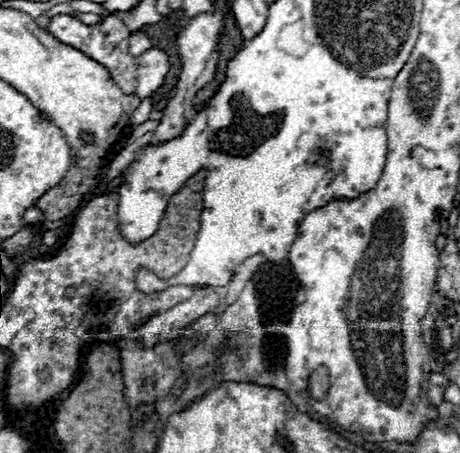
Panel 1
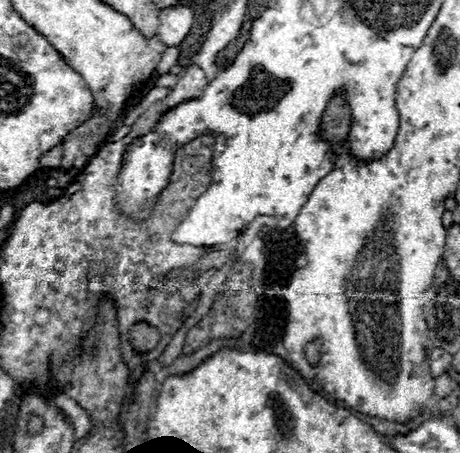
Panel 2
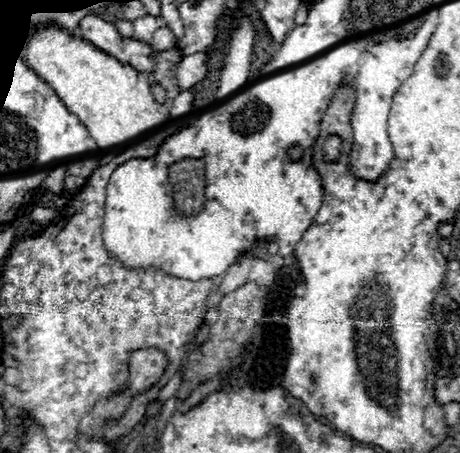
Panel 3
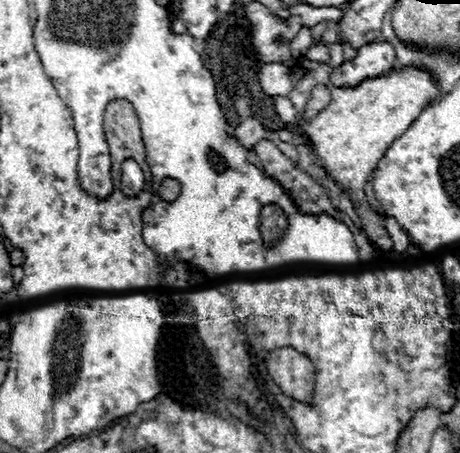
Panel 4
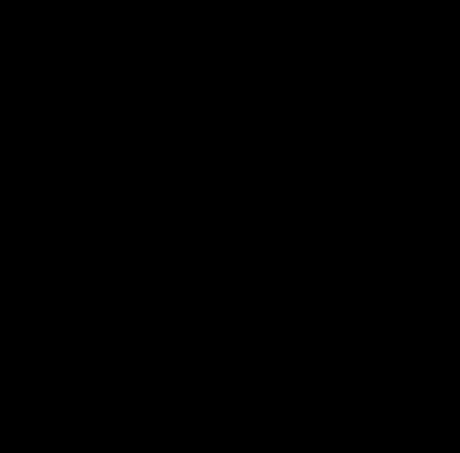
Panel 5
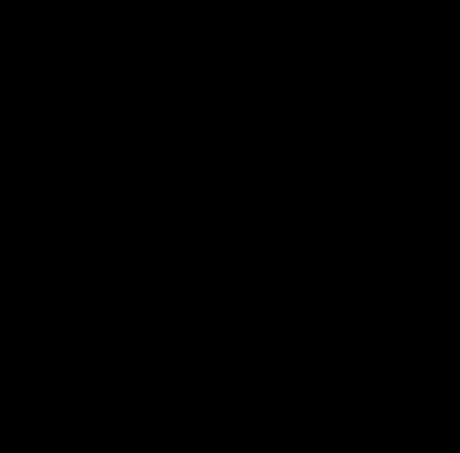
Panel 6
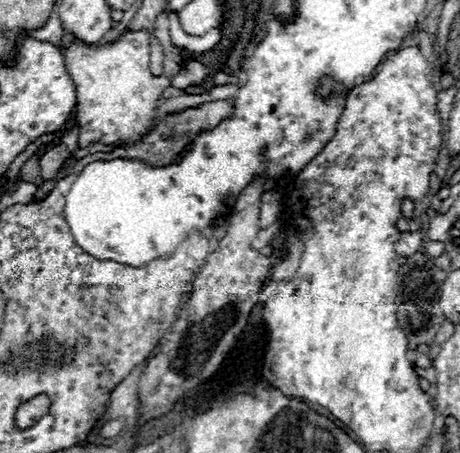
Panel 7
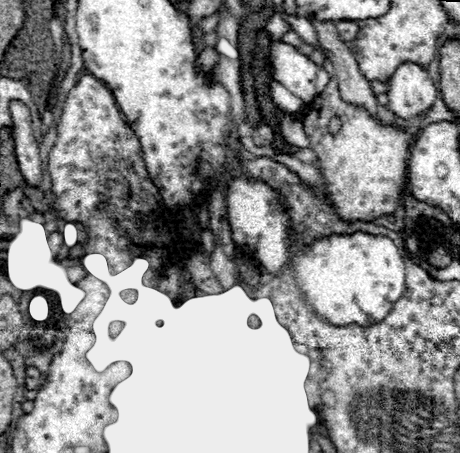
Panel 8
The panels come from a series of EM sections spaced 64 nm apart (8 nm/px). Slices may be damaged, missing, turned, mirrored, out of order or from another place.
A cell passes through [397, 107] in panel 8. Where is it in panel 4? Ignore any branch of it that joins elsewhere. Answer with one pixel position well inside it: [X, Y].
[374, 60]

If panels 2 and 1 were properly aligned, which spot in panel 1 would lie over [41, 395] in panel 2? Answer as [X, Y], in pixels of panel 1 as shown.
[51, 451]

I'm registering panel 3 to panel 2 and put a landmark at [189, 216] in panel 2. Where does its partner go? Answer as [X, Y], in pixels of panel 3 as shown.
[186, 243]

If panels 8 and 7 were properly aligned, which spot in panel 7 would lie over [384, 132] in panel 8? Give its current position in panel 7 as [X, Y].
[107, 65]

